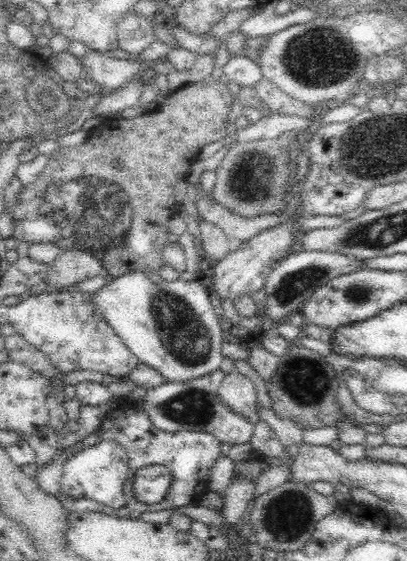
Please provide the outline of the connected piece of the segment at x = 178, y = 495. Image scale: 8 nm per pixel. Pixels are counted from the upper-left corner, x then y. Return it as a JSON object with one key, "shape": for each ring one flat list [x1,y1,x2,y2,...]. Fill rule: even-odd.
{"shape":[[124,403,116,410,114,417,108,416,98,429,95,429,90,435,87,435,82,441,75,442,73,446,67,448,67,452,61,452,52,463,38,467,37,480,39,489,46,494,55,496,58,494,63,463,67,460,68,454,82,451,86,447,96,445,100,441,112,440,119,443,125,450,129,459,128,481,124,484,124,494,126,505,122,507,120,513,126,510,134,512,156,512,169,511,171,508,186,506,197,501,208,491,208,481,210,470,214,467,214,462,220,457,221,441,218,441,212,434,199,431,179,431,176,433,158,430,152,426,148,416,144,414,142,408,136,409,130,403],[116,417,116,419,114,419],[160,464,168,469,172,477,172,482,166,496,162,501,155,505,146,505,140,503,134,494,134,475,141,467,147,465]]}

